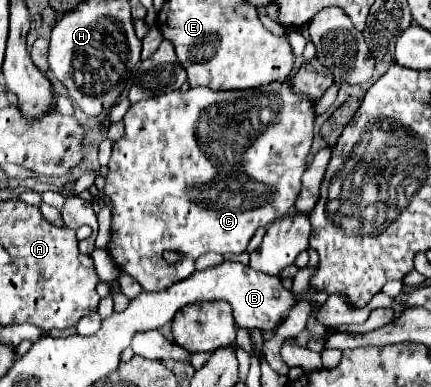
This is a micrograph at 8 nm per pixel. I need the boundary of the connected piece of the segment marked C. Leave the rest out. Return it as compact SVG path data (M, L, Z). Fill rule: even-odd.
M288 81L272 83L268 87L258 87L256 91L212 91L206 87L190 89L186 93L170 91L166 95L130 105L130 109L124 115L124 135L112 147L112 157L108 163L108 175L104 185L104 195L108 197L112 207L112 239L108 243L108 253L112 255L120 271L134 277L144 287L144 291L162 291L178 281L188 279L196 271L194 269L196 259L208 251L220 255L244 253L256 229L266 227L276 219L284 217L294 205L300 193L300 179L306 169L306 157L312 145L312 127L314 127L314 103L304 99L304 95L296 95L292 87L288 87ZM164 251L174 251L180 255L180 259L176 263L170 263L164 259Z

